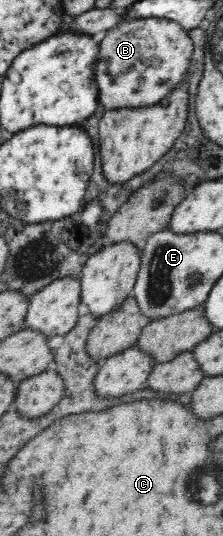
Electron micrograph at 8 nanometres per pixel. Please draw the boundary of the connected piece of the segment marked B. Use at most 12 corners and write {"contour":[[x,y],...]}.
{"contour":[[170,19],[126,20],[100,42],[106,110],[159,103],[194,45]]}

